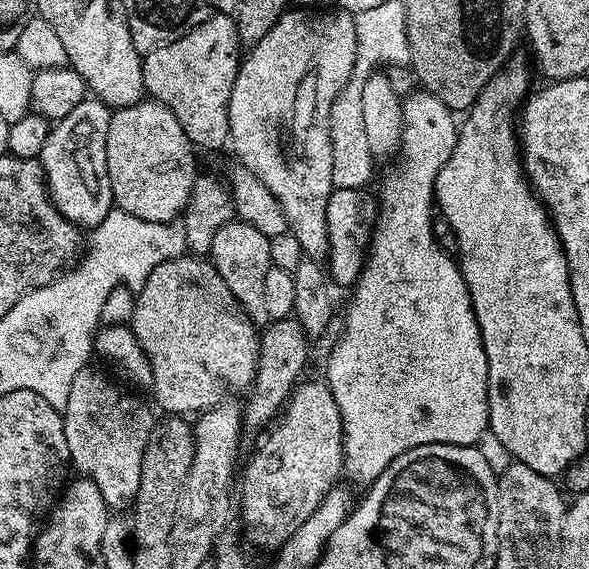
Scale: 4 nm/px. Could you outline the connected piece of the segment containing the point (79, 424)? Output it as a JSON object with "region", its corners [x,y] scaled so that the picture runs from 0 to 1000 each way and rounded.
{"region":[[[146,645],[121,666],[121,694],[107,721],[110,763],[117,787],[115,808],[165,852],[180,888],[199,898],[224,889],[236,863],[236,835],[243,821],[243,793],[253,757],[263,745],[246,719],[233,719],[233,705],[212,684],[204,684],[185,663],[160,645]]]}

